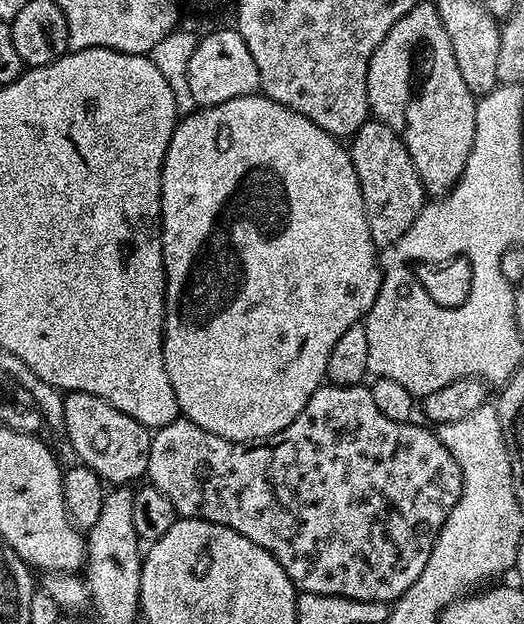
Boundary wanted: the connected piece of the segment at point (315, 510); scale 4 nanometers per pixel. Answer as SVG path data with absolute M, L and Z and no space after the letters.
M322 385L311 397L311 401L303 405L303 413L299 413L299 417L295 417L295 421L291 421L287 429L252 443L232 443L231 440L219 437L215 433L207 433L207 429L195 425L190 419L172 419L167 425L152 432L147 479L152 487L159 489L159 493L164 493L169 498L171 505L175 505L180 518L206 519L230 527L235 529L235 533L243 533L247 541L255 541L255 545L267 549L267 553L271 553L271 557L275 557L275 561L283 565L283 573L291 577L298 592L342 595L355 601L392 604L405 595L407 589L415 585L415 581L419 581L419 573L423 573L427 557L431 557L431 549L441 532L441 526L447 521L451 509L455 509L463 489L459 465L447 449L447 445L443 445L443 441L437 436L436 430L428 426L416 427L415 424L413 421L400 423L391 421L391 417L383 417L383 413L379 413L379 408L375 405L375 397L371 397L368 386Z

